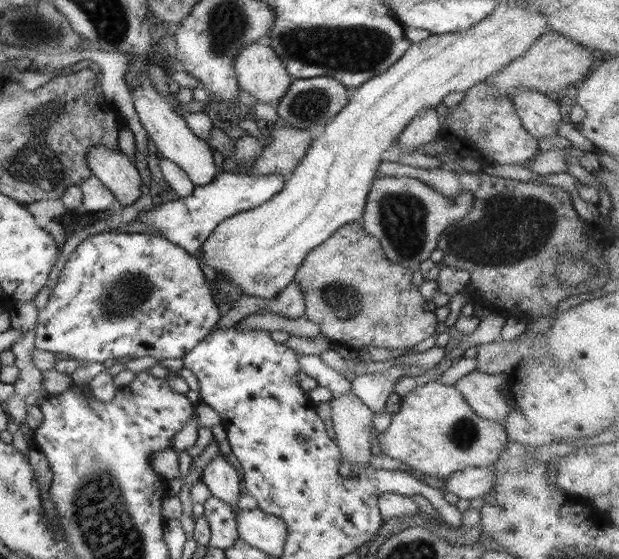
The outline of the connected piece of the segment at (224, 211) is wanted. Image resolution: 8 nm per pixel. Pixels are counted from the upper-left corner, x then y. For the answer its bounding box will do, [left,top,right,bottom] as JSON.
[138,171,284,284]

